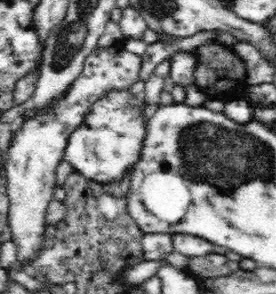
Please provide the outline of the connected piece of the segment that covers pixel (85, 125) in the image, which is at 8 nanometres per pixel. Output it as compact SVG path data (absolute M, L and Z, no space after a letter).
M126 91L109 94L109 98L99 101L69 136L63 159L86 178L97 181L117 179L124 169L132 168L138 158L145 123L140 119L140 111L142 94L132 96Z

